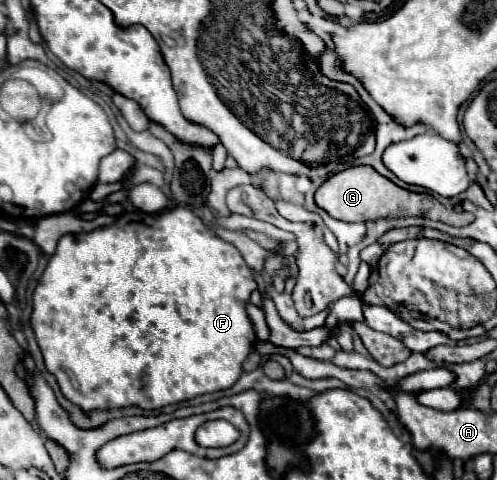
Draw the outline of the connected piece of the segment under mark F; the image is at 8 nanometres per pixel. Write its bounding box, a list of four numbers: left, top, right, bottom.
[30,207,258,413]

